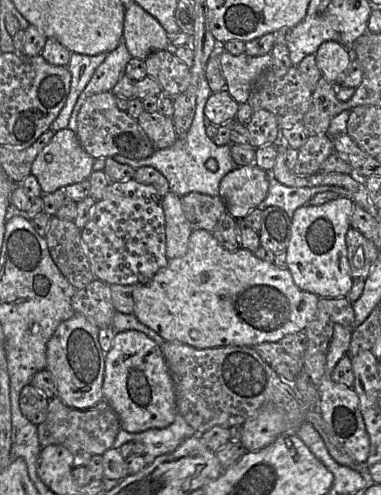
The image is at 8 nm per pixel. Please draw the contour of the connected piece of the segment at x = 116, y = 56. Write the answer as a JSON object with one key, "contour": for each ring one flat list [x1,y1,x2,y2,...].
{"contour":[[124,39,116,49,107,54,105,60,97,67,89,83,78,97,67,128,76,132,77,117,86,99,93,94,112,91,117,82,126,74,126,65,132,57]]}

